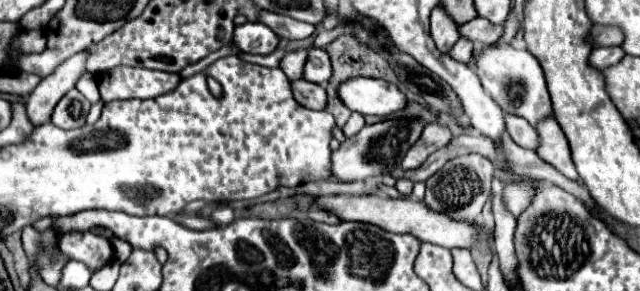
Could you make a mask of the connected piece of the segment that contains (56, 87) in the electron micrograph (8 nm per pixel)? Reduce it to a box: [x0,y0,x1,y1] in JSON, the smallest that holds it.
[26,51,90,125]

